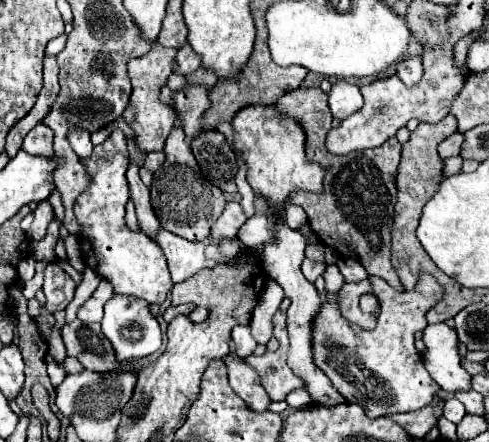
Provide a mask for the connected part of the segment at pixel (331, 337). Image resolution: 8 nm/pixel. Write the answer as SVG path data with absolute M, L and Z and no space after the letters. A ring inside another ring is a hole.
M419 273L419 281L413 291L397 291L379 277L369 279L373 281L379 299L383 299L377 327L367 331L347 323L341 315L339 293L327 293L325 305L321 305L311 327L315 365L349 403L359 403L365 411L377 405L377 413L373 413L373 417L419 411L431 403L433 395L441 387L431 379L415 349L415 333L427 327L425 315L443 299L445 291L429 273Z

